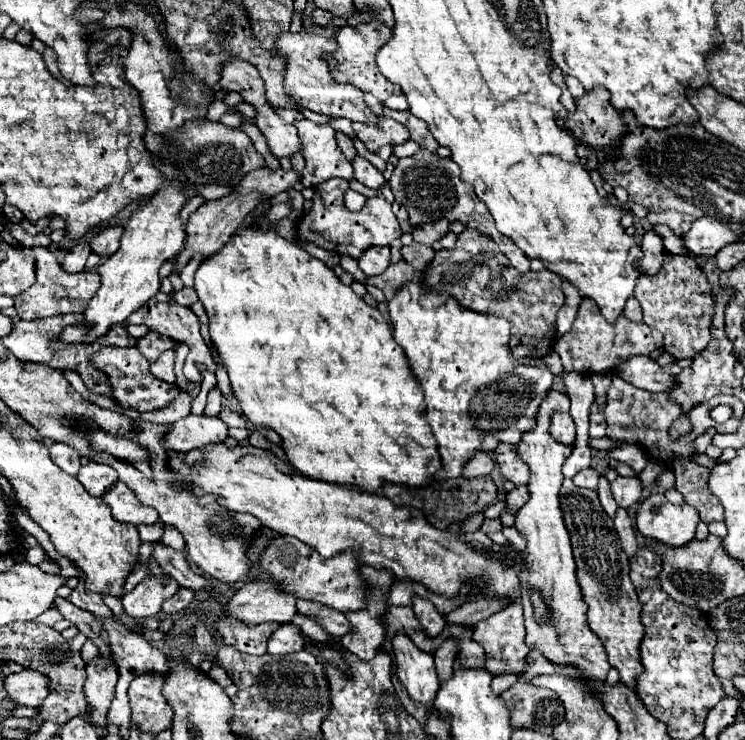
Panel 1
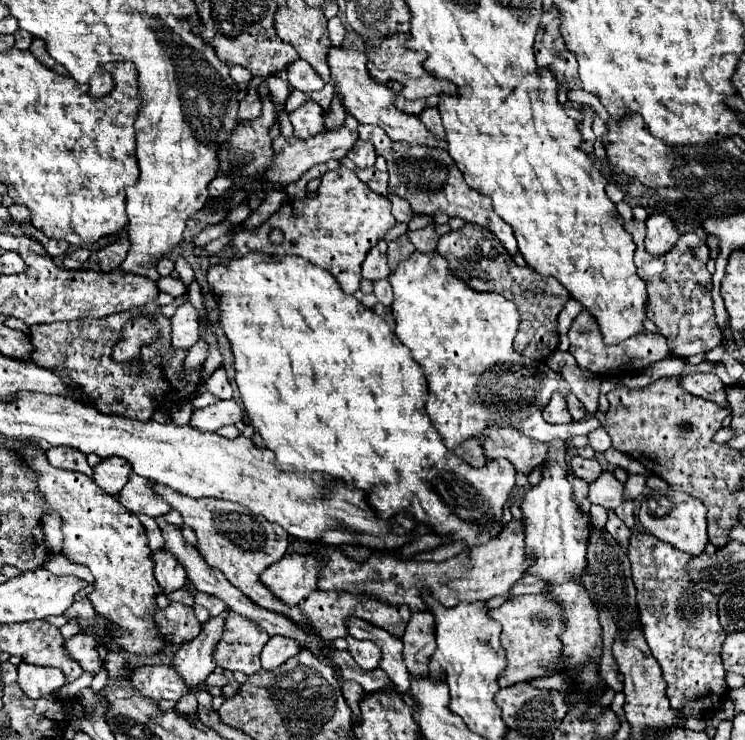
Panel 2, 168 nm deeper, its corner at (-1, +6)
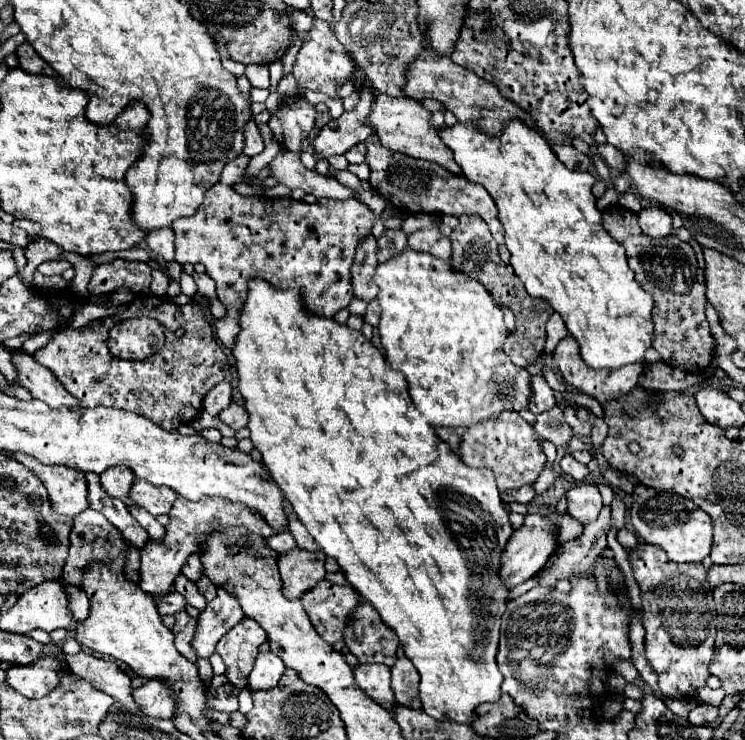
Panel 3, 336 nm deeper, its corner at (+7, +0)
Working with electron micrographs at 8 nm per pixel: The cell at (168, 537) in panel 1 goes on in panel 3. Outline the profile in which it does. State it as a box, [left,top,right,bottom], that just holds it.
[182,554,204,582]

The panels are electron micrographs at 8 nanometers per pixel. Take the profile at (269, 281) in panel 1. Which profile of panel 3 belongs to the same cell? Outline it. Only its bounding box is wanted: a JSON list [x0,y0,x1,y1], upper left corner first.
[232,280,514,724]

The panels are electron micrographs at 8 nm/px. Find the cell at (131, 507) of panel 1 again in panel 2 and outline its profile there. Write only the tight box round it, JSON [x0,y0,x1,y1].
[118,472,170,518]

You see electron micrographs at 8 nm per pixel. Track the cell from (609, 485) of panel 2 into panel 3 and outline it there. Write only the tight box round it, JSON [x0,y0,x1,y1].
[566,484,602,524]

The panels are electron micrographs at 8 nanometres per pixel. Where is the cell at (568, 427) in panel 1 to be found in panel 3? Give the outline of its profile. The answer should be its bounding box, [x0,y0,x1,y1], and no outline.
[528,376,556,414]

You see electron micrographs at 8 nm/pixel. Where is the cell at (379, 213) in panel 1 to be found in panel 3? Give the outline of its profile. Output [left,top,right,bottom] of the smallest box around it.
[172,154,372,350]

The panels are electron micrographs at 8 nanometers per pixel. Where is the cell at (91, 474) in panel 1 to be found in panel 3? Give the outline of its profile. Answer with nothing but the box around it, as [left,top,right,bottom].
[100,468,136,498]

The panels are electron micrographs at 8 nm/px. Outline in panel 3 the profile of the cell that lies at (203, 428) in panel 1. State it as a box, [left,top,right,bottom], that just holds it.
[220,402,248,430]

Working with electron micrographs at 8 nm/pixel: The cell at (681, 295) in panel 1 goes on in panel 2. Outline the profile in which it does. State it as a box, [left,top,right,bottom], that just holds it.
[624,220,722,356]

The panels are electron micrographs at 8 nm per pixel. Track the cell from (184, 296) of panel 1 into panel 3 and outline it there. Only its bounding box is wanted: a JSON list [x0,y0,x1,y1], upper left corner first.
[146,228,174,260]

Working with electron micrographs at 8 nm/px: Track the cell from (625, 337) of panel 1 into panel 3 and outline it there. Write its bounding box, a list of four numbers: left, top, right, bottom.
[554,336,642,406]

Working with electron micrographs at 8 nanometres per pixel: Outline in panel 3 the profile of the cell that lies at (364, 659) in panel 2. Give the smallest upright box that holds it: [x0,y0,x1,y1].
[354,664,396,712]

